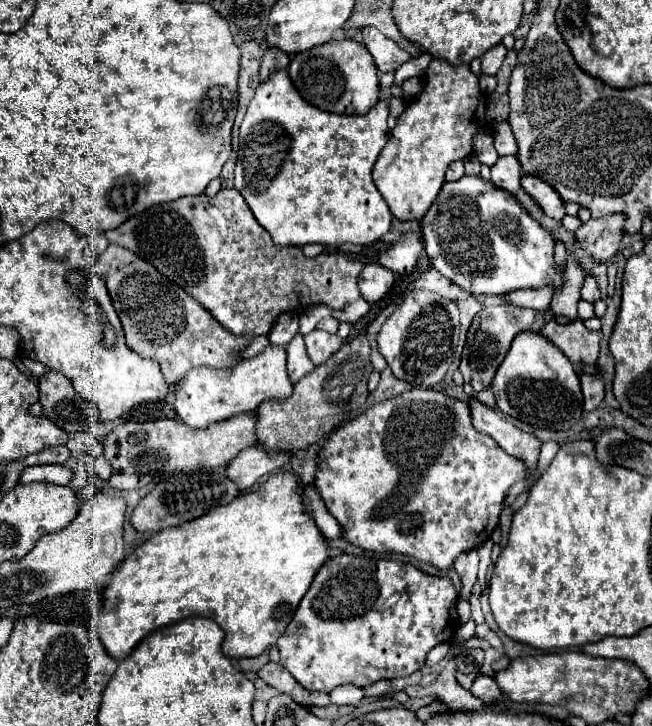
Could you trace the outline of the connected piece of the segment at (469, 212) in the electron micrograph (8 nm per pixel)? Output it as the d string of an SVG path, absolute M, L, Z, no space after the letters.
M480 177L444 183L422 219L424 249L430 263L462 289L478 295L500 295L524 287L544 287L550 279L558 289L562 273L554 269L554 239L534 221L514 195Z

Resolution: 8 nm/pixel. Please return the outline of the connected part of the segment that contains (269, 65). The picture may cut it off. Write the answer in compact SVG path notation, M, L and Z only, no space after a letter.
M268 49L264 53L264 59L262 59L262 67L260 67L260 79L266 81L270 77L272 71L278 71L278 69L286 69L290 63L290 55L286 55L284 51L280 49Z

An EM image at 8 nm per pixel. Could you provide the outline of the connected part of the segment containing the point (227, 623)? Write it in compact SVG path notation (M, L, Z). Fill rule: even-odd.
M290 471L286 473L276 473L276 475L270 475L270 479L254 493L246 493L246 495L240 495L236 497L232 503L228 505L222 505L218 509L212 509L208 511L206 515L194 519L194 521L188 521L176 529L162 529L158 533L152 533L144 543L140 543L128 557L124 557L124 561L120 563L120 569L116 569L112 573L112 581L108 583L108 587L104 589L104 601L102 601L102 607L100 611L94 615L94 621L90 625L90 633L100 641L100 645L106 649L106 653L110 657L114 657L116 661L122 661L148 633L160 629L160 627L166 627L166 625L172 625L172 623L178 623L182 619L188 619L188 617L210 617L214 619L222 631L224 631L224 643L222 643L222 651L226 653L226 657L230 659L242 659L242 657L258 657L260 653L264 653L266 649L270 649L272 645L276 645L278 637L286 631L286 625L292 621L294 617L294 611L300 603L300 599L304 597L304 593L308 591L314 575L318 573L318 569L324 565L324 561L328 559L328 547L326 547L326 541L322 537L322 533L318 531L316 523L312 521L312 517L304 511L302 507L302 487L298 485L298 477Z

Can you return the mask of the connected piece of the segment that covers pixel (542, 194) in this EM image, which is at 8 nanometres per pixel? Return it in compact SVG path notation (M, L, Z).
M522 177L522 189L540 205L540 209L544 211L544 215L560 221L566 211L564 211L564 203L560 201L560 195L544 181L536 179L536 177Z

